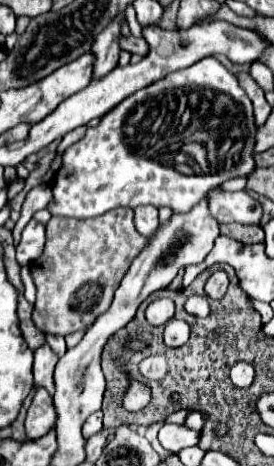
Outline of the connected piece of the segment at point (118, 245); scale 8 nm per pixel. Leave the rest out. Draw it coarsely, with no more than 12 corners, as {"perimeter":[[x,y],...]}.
{"perimeter":[[133,209],[51,217],[33,323],[65,337],[109,309],[147,245]]}

